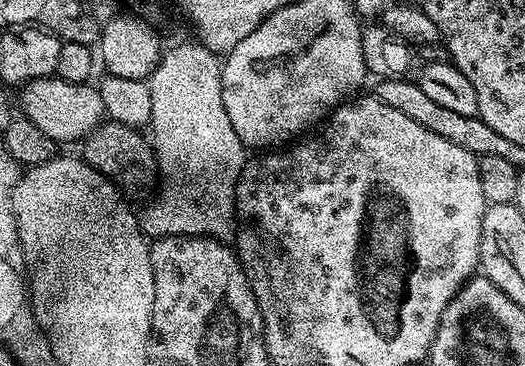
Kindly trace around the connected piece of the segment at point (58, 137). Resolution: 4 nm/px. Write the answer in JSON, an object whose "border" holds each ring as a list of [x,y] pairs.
{"border":[[[56,75],[28,81],[21,86],[24,115],[55,143],[78,141],[90,136],[107,116],[104,100],[93,84],[68,83]]]}

